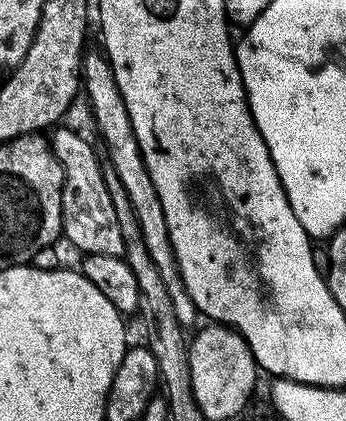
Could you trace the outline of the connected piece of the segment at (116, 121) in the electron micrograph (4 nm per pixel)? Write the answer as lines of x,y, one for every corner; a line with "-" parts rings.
89,52
84,55
81,82
85,96
87,92
95,124
109,148
108,161
117,171
117,175
119,175
125,187
125,192
129,196
140,230
145,234
151,234
151,232
165,234
168,227
165,223
164,210
161,209
161,202
157,198
156,188
149,178
143,155
140,154
139,144
136,142
136,136
133,134
132,122
124,104
124,99
121,98
120,88
116,84
111,64
108,63
102,53
91,54

